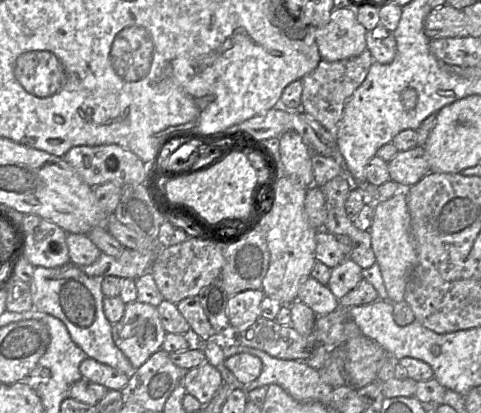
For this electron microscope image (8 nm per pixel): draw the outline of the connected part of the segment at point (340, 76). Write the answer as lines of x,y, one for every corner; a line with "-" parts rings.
367,49
360,55
347,60
336,62
321,60
315,70
301,79
303,84
301,110
317,120
336,139
336,142
338,124
344,106
367,77
373,61

